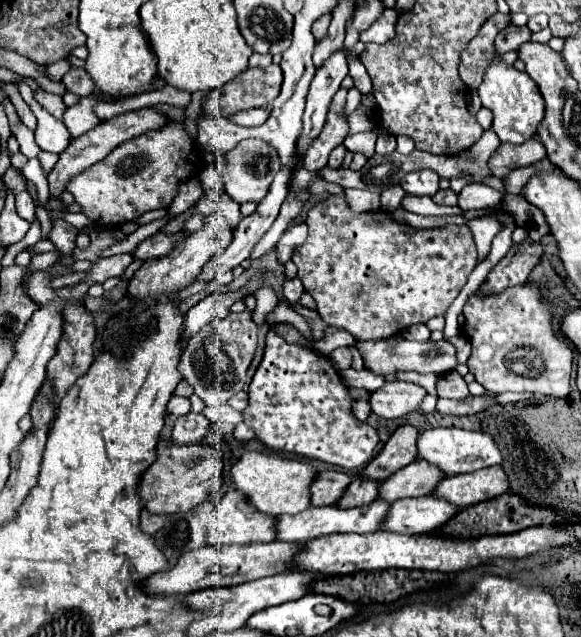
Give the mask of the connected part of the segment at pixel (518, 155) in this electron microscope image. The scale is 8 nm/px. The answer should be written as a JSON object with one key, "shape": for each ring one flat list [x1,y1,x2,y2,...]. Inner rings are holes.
{"shape":[[530,139,524,141,522,145,510,145,510,143,502,143,496,153,490,157,490,171,494,177,504,179,512,169,516,167,526,167,526,165,534,165,538,161,542,161,546,157,546,149,540,141]]}

